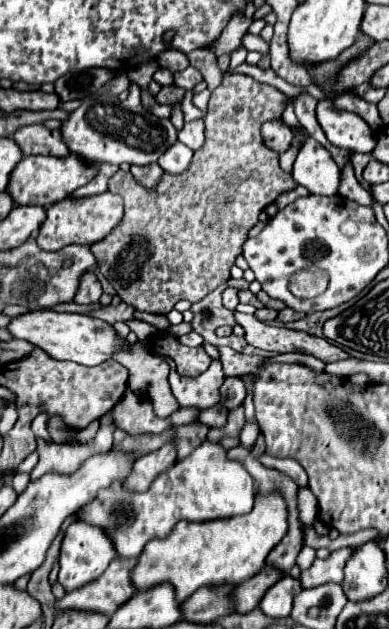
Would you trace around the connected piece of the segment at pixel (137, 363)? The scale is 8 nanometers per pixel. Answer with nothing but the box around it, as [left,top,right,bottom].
[113,342,179,418]

